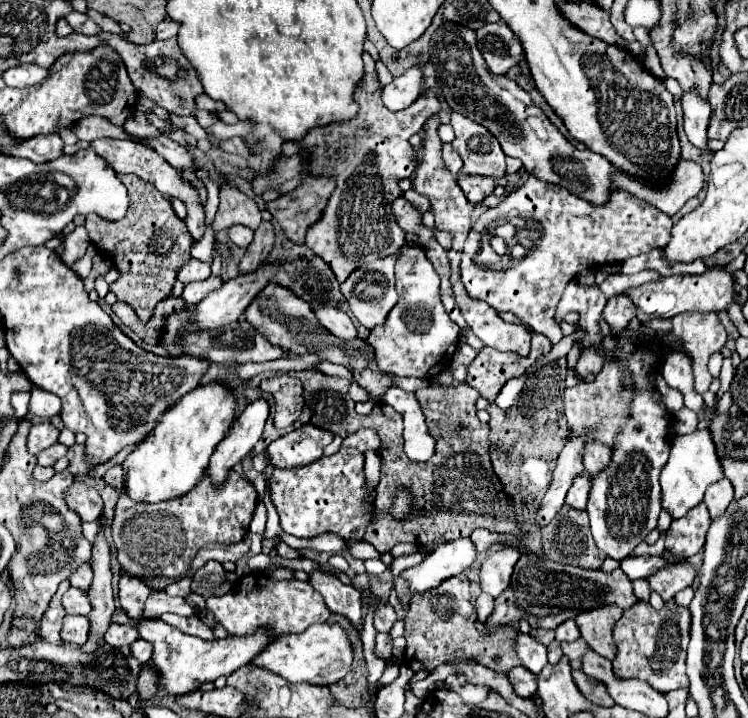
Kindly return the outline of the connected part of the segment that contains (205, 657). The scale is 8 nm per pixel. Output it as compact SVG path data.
M136 619L132 621L136 631L140 633L142 639L152 643L154 655L152 655L152 665L160 671L160 689L164 697L176 697L190 693L198 689L200 683L204 681L216 681L220 675L230 675L236 671L240 665L250 663L260 651L272 643L276 635L270 635L266 627L258 627L252 635L228 635L226 639L212 639L204 641L200 637L186 635L170 625L166 625L162 619Z

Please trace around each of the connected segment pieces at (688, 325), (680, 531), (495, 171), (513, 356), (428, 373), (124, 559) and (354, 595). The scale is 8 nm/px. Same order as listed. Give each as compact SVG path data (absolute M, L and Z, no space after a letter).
M680 313L672 317L672 333L680 339L684 353L692 361L694 389L706 393L712 375L708 373L708 359L726 343L726 329L714 313Z
M698 503L682 519L676 519L676 523L670 525L666 537L666 549L680 557L696 555L704 547L710 523L712 519L708 515L706 505Z
M452 113L452 119L450 119L450 125L454 127L454 141L452 141L452 147L458 151L458 155L464 159L464 167L462 171L468 173L468 175L488 175L488 177L504 177L504 171L506 171L506 155L498 143L498 139L482 125L470 121L468 117L460 115L460 113Z
M532 333L532 349L528 357L520 357L514 351L502 353L492 347L484 347L468 367L466 383L478 389L484 399L494 401L508 379L524 375L524 371L530 365L534 365L538 357L548 355L548 351L550 351L550 339L538 333Z
M408 243L400 247L400 255L396 257L396 291L400 299L386 317L384 327L374 327L368 337L376 349L376 363L382 371L400 377L432 379L450 367L460 343L460 327L448 317L440 301L440 277L422 247Z
M234 469L228 471L222 487L216 487L206 473L198 485L182 495L162 503L136 503L130 495L118 497L112 519L112 541L118 551L118 563L136 579L168 577L182 579L190 575L196 553L208 543L232 545L244 539L256 507L256 489Z
M322 569L310 571L308 581L324 597L324 601L332 613L340 613L360 627L362 603L360 603L360 591L358 589L344 585L336 575L328 575Z

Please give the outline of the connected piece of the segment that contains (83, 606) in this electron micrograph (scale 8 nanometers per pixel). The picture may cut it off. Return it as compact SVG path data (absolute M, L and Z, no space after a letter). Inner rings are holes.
M70 587L64 597L62 597L62 605L66 609L66 613L70 615L88 615L92 605L90 605L90 595L86 591L80 591L76 587Z

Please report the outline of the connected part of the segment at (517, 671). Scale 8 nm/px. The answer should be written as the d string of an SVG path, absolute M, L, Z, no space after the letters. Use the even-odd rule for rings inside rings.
M518 665L518 667L512 667L510 671L506 671L506 675L508 675L508 681L512 683L516 695L520 695L520 697L534 695L534 691L536 691L536 675L532 671Z

